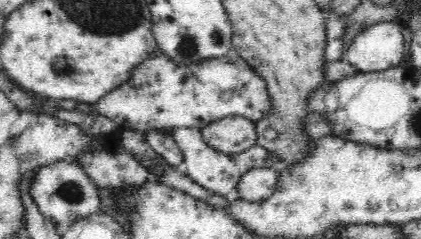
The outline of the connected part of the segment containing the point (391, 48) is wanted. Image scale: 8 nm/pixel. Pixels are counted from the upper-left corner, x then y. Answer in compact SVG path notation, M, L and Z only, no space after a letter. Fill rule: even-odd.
M398 20L381 21L354 35L344 58L360 72L384 71L404 59L405 28Z

